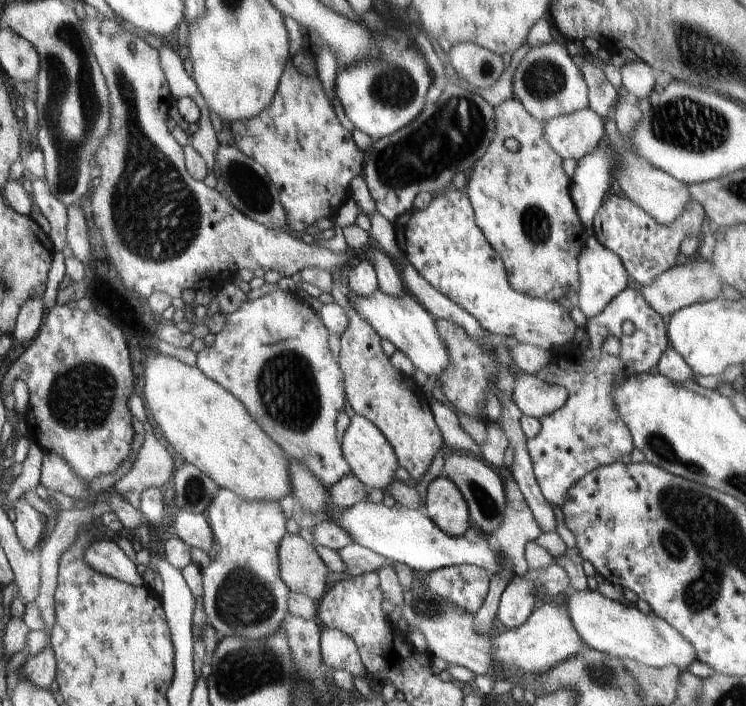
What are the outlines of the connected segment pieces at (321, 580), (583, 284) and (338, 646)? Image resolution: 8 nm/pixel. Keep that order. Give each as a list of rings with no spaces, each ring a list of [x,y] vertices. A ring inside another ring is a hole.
[[[287,532],[278,548],[278,560],[280,561],[280,578],[282,578],[284,584],[291,591],[306,594],[308,598],[318,604],[322,600],[322,594],[326,594],[326,590],[330,586],[328,574],[331,570],[322,562],[320,555],[314,550],[314,542]]]
[[[589,236],[586,244],[580,251],[579,280],[577,294],[579,295],[579,308],[589,319],[600,314],[611,300],[614,300],[628,286],[628,273],[622,260],[609,248],[606,248],[595,236]]]
[[[326,629],[321,633],[320,646],[322,662],[329,669],[348,672],[353,677],[368,678],[356,643],[351,636],[336,629]]]

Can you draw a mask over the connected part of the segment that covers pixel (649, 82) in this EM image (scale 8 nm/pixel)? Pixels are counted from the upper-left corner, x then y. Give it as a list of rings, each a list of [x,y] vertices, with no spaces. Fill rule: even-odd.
[[[636,60],[619,67],[622,84],[632,99],[648,99],[655,90],[656,74],[650,64]]]

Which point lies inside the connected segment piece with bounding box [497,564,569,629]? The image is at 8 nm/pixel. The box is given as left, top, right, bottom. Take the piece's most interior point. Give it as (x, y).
(516, 604)

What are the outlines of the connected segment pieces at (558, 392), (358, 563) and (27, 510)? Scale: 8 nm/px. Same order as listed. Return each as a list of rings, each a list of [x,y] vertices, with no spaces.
[[[529,374],[515,377],[514,394],[516,406],[523,414],[537,419],[560,410],[568,398],[561,386],[550,385]]]
[[[350,543],[336,552],[340,554],[340,558],[344,562],[345,572],[353,577],[368,574],[371,571],[377,573],[382,566],[392,566],[394,569],[394,561],[356,543]]]
[[[24,496],[18,498],[12,504],[12,521],[16,536],[26,552],[32,552],[41,542],[44,525],[40,518],[40,512],[32,507]]]

